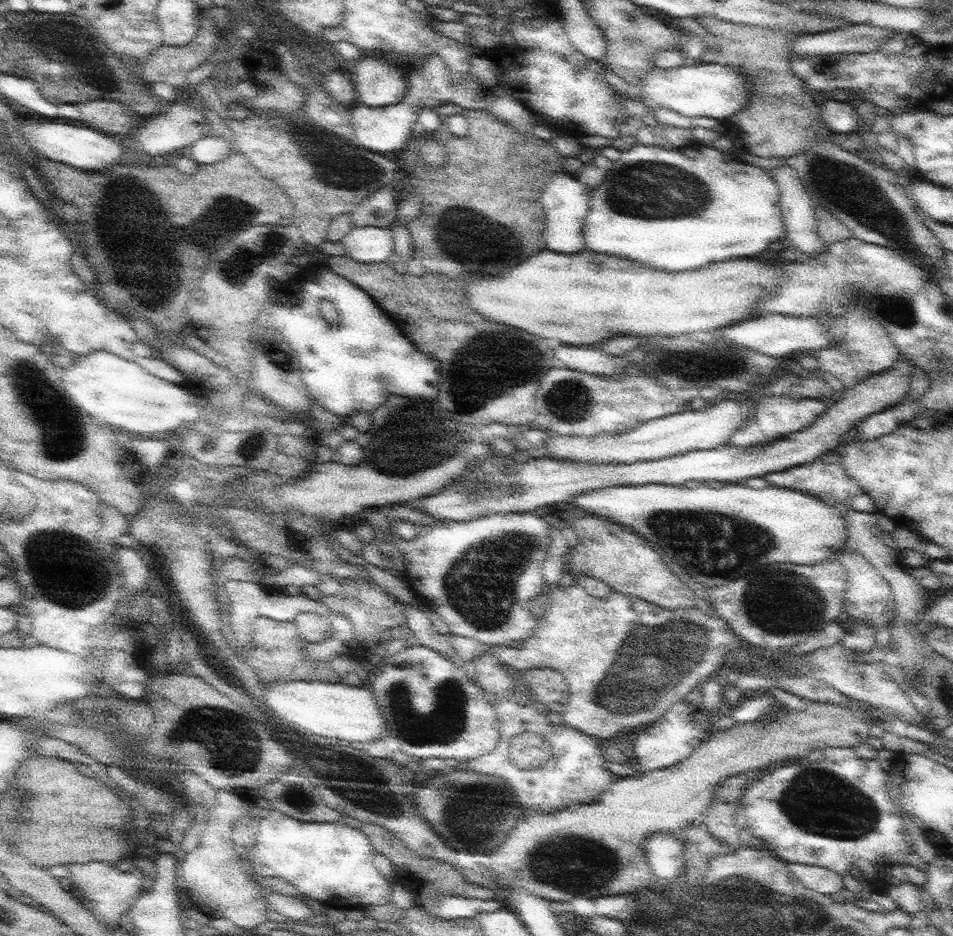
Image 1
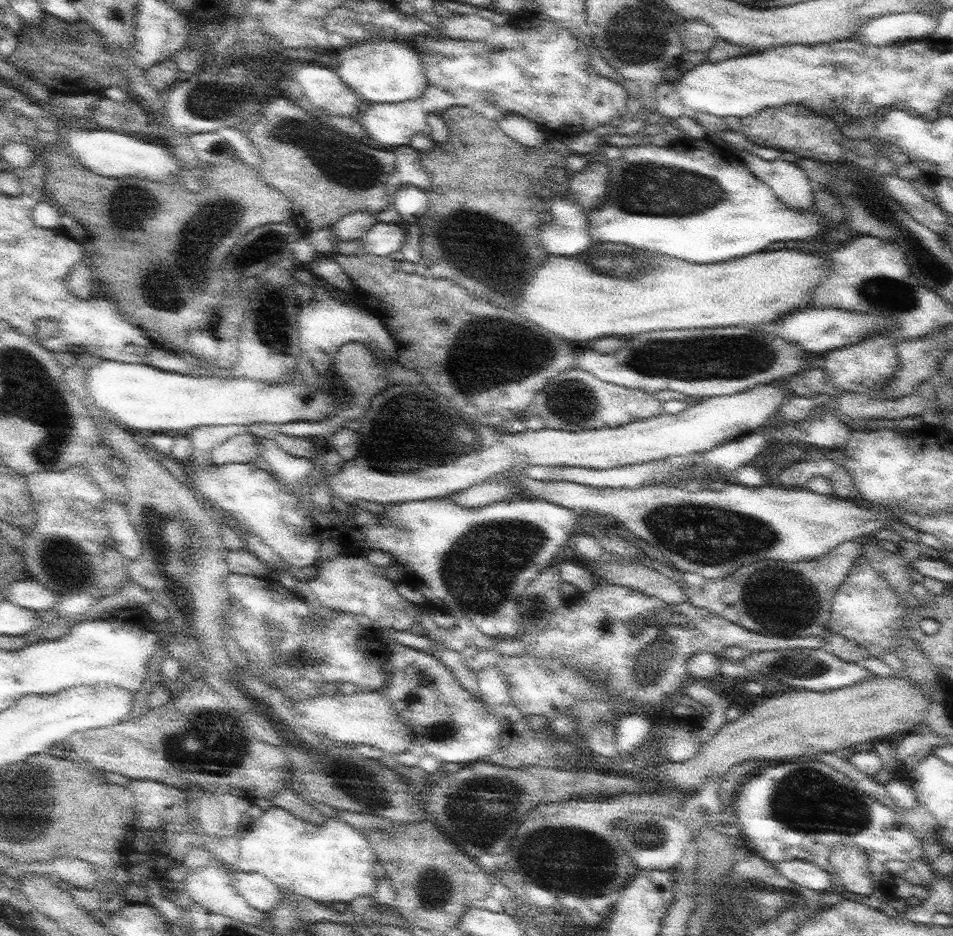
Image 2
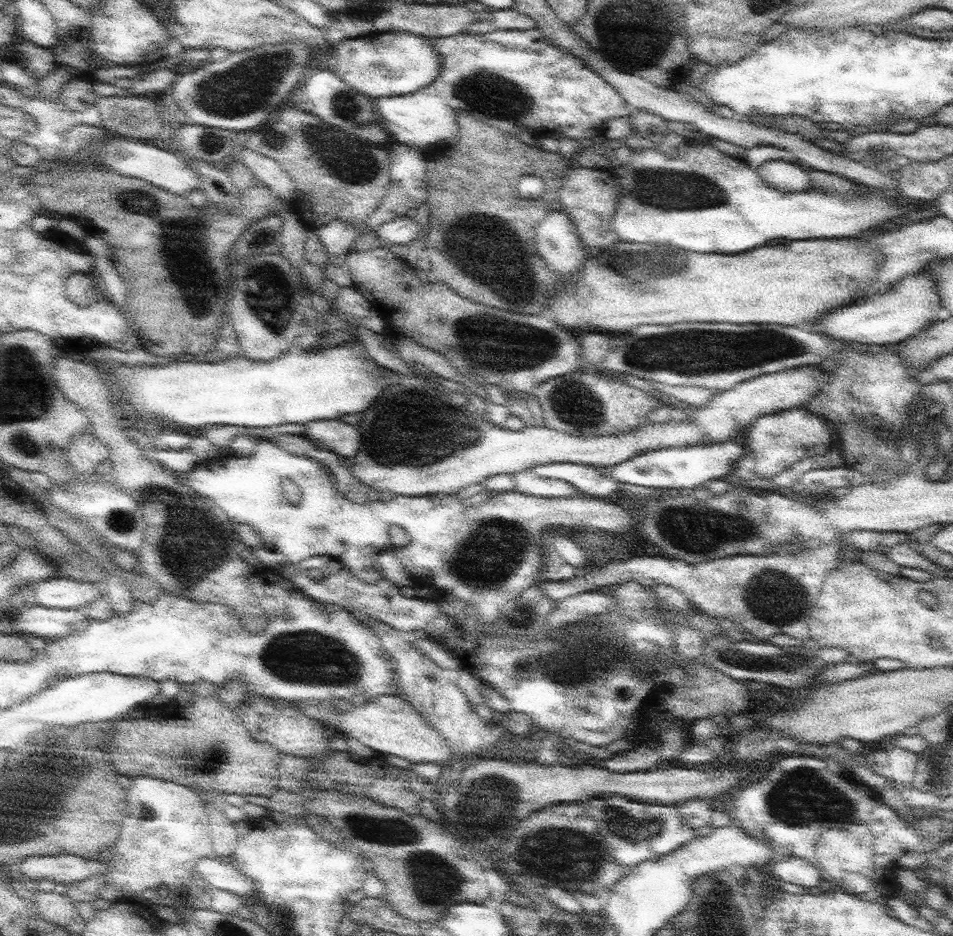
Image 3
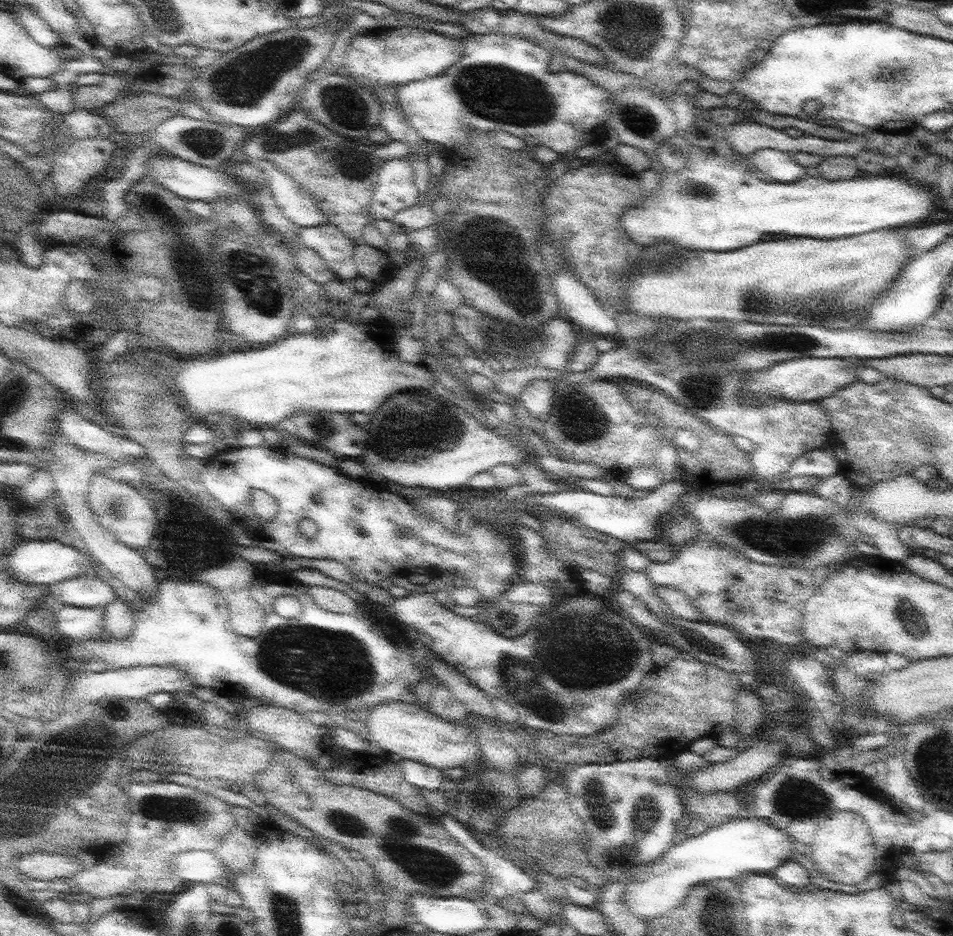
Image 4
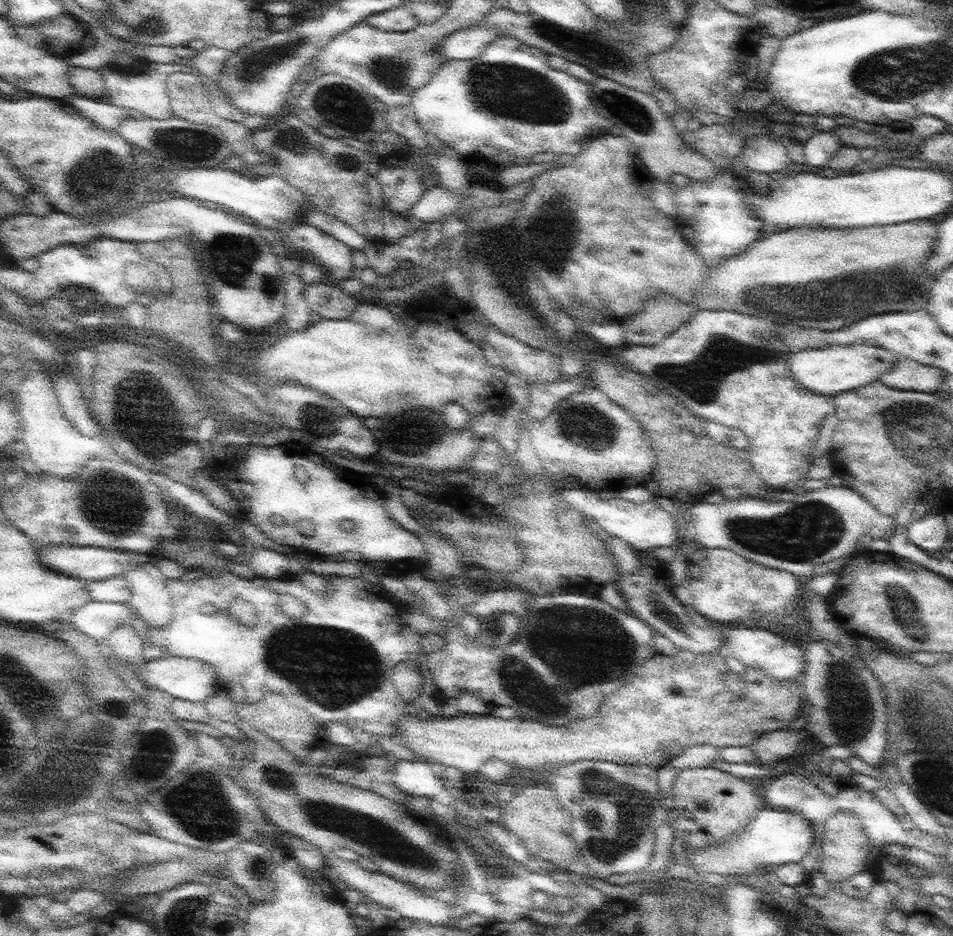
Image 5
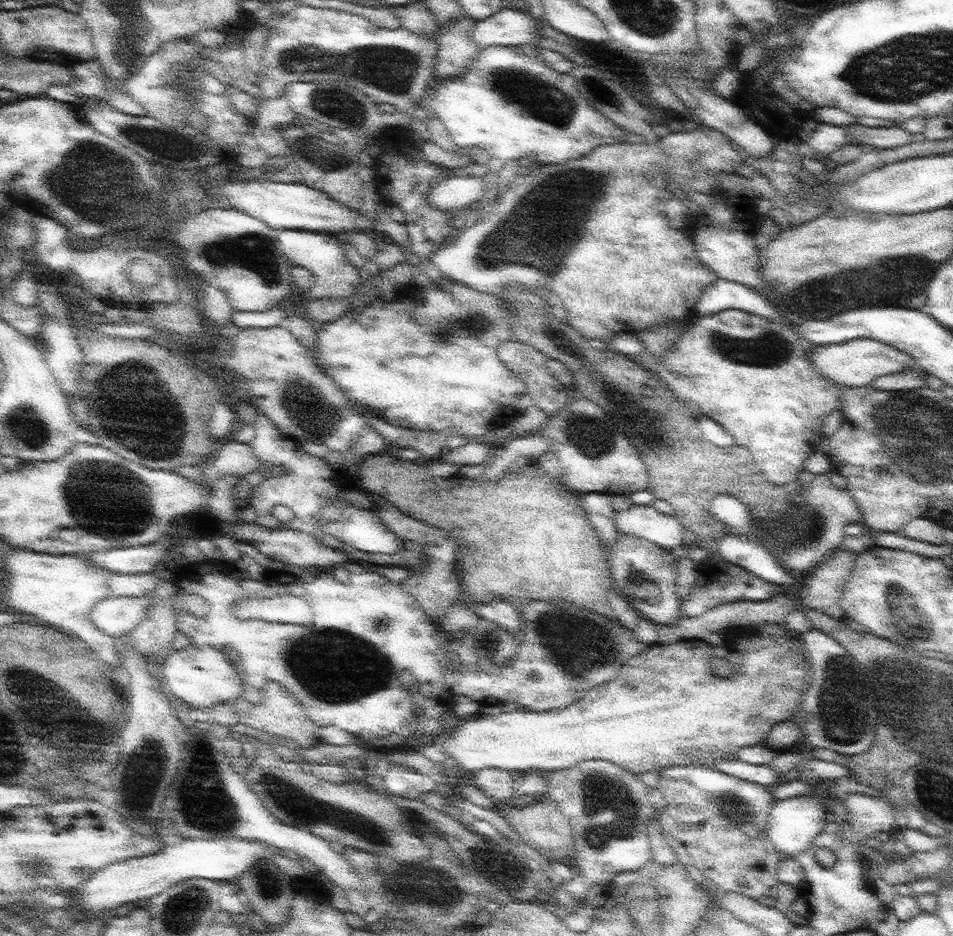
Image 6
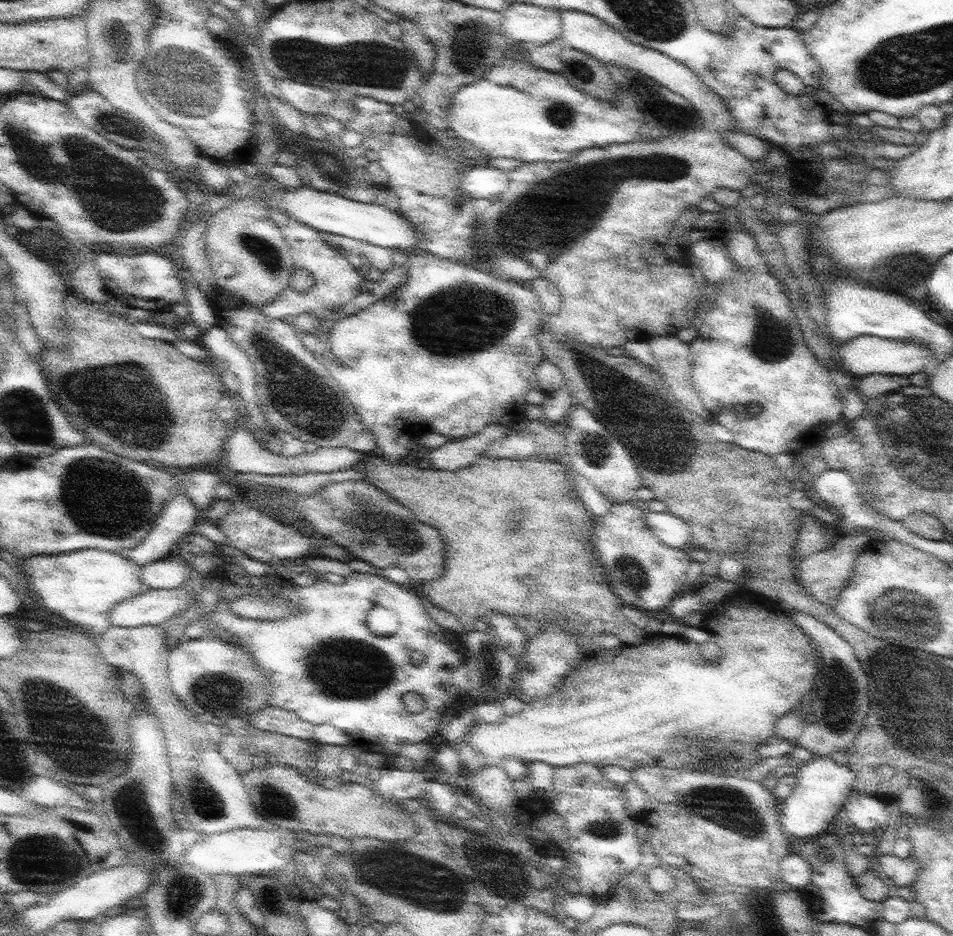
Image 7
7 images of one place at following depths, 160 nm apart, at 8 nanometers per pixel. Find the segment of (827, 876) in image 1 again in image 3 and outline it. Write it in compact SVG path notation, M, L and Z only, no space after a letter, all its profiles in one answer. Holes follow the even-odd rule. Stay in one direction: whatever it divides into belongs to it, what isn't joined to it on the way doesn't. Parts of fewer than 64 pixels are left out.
M790 857L776 864L770 868L774 875L779 880L784 882L791 882L804 888L814 888L820 884L822 871L820 867L810 864L807 860L798 857Z

